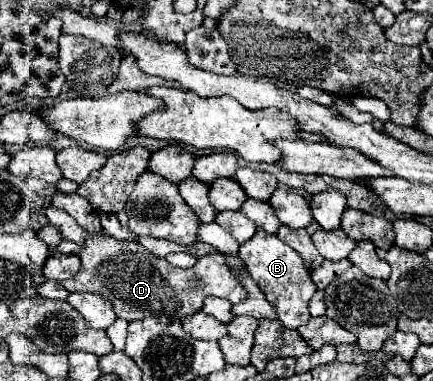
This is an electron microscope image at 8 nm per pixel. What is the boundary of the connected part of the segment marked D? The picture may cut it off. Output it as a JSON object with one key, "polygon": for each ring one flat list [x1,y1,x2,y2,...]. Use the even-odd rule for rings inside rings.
{"polygon":[[56,193,52,205,72,215,80,227,92,233,92,237,86,239,84,247,78,247,72,241,62,241,58,247,54,247,54,251,58,253,76,253,82,259,80,271,62,285,70,293,100,293,114,305,116,317,136,321,150,313,150,315,172,315,182,319,200,311,206,297,222,297,228,299,232,305,246,299,246,289,234,279,230,269,224,265,220,253,204,255,192,269,178,269,170,265,166,259,154,257,138,243,98,235,96,231,100,231,100,219,92,211,88,199,76,193]]}

